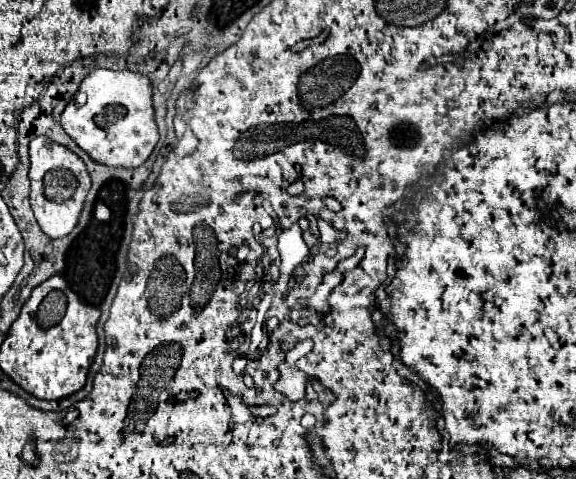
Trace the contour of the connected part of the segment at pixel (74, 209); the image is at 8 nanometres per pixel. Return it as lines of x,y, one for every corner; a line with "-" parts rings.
37,136
29,144
29,156
31,156
31,206
33,214
41,226
41,230
51,238
63,238
67,236
81,214
83,200
91,188
89,172
83,164
83,160
69,150
67,146
61,146
51,140
43,140
43,136

